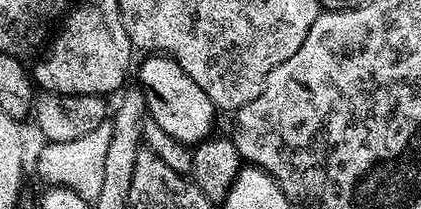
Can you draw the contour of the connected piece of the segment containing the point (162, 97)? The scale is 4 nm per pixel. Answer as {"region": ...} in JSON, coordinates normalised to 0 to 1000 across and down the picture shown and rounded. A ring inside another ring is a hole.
{"region":[[[359,254],[330,321],[330,388],[342,464],[349,469],[349,545],[356,584],[382,598],[401,656],[420,656],[420,675],[461,694],[482,679],[504,641],[511,608],[515,517],[487,440],[468,411],[468,388],[420,311],[406,268],[385,254]]]}

